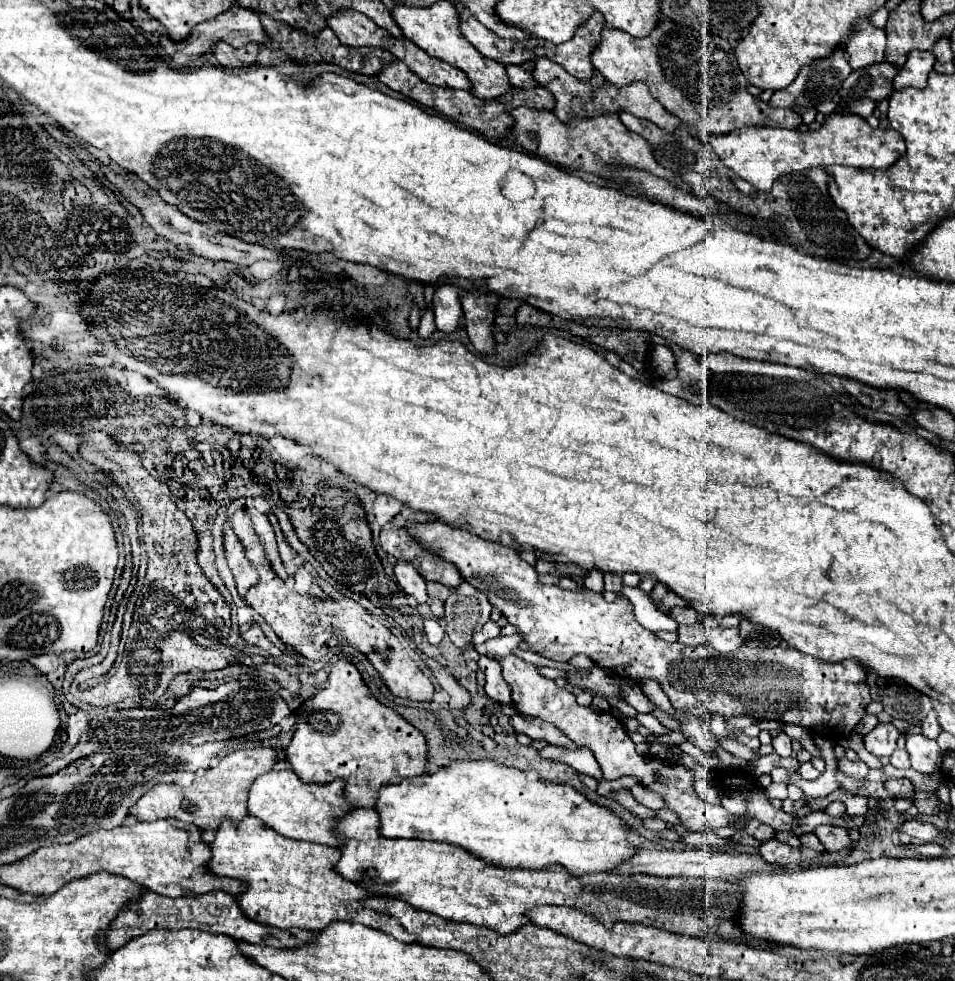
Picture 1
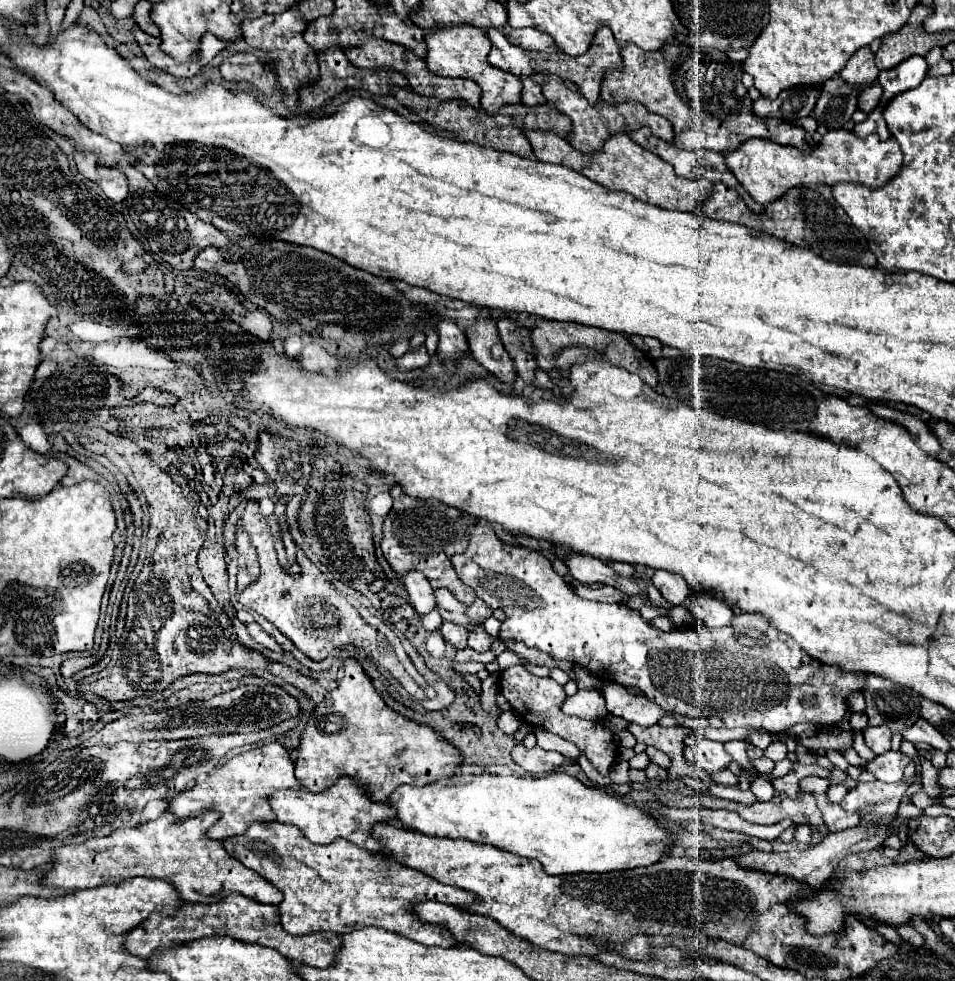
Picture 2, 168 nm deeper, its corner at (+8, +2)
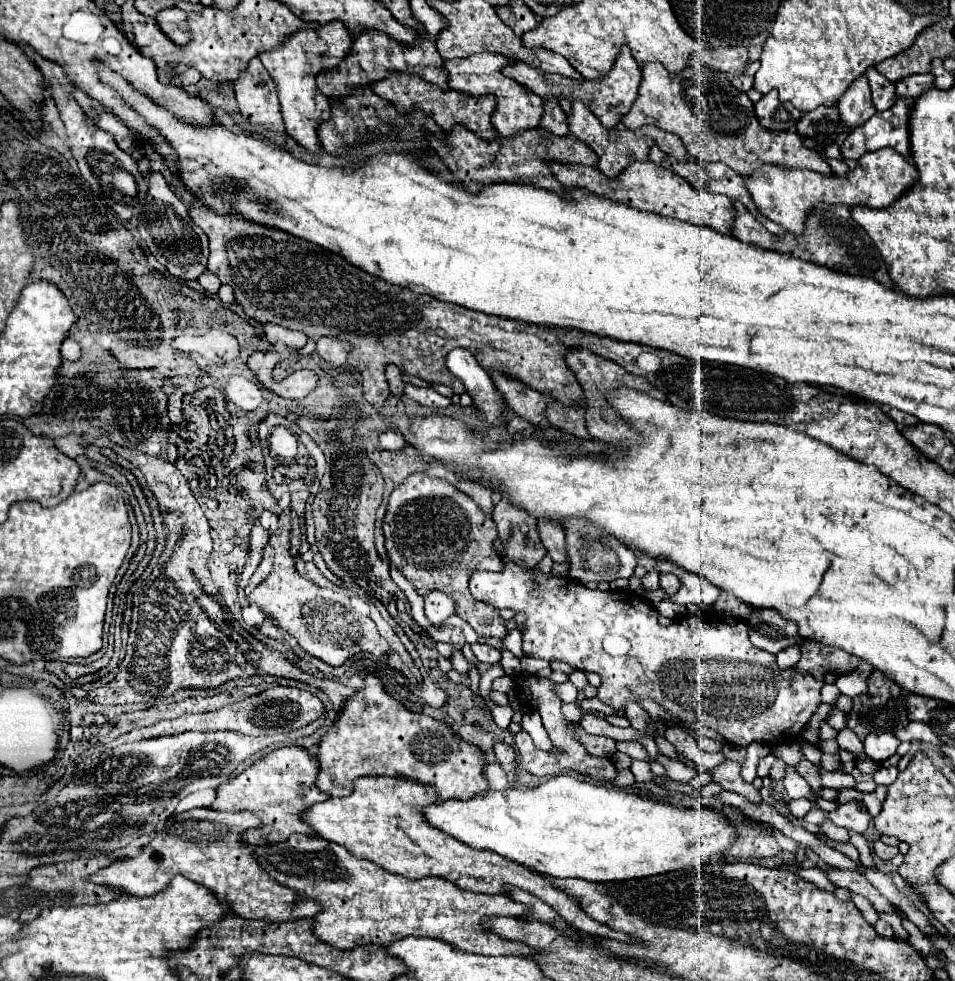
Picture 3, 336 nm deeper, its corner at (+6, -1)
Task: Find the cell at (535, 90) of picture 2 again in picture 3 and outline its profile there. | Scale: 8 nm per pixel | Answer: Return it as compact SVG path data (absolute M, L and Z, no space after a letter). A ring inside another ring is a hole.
M555 97L543 101L543 117L541 117L541 123L539 125L543 129L551 131L553 135L567 135L569 133L567 121L565 121L565 113L559 107L559 103L557 103Z

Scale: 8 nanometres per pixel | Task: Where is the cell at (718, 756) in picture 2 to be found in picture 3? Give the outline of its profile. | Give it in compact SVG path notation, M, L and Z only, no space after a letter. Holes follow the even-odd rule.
M725 761L725 763L717 765L717 767L711 771L711 775L713 775L713 781L719 783L723 789L735 791L735 793L739 793L739 795L751 799L753 803L761 803L759 791L757 791L751 783L743 781L743 777L741 777L741 767L739 767L735 761Z

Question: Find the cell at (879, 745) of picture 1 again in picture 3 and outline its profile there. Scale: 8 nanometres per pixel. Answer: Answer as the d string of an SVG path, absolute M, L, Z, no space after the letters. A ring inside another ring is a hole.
M869 733L865 737L865 753L873 759L873 761L885 761L891 755L895 755L897 747L899 747L899 739L893 733Z

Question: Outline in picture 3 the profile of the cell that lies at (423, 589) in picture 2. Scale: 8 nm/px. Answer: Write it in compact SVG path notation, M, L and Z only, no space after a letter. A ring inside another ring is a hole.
M441 591L425 595L425 615L433 625L443 623L449 615L455 613L455 603Z

